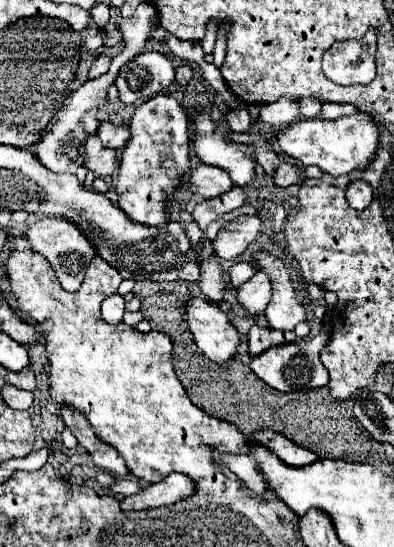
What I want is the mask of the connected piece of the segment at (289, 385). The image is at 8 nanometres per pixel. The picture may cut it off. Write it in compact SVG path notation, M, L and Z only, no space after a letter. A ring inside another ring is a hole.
M321 332L319 336L309 338L309 340L297 340L297 342L289 342L289 344L271 346L265 352L261 352L257 358L253 358L253 362L249 366L265 384L269 384L271 388L281 390L281 392L299 392L299 390L321 388L329 382L329 374L319 360L319 354L327 346L327 342L329 342L329 336L325 336L325 332Z

